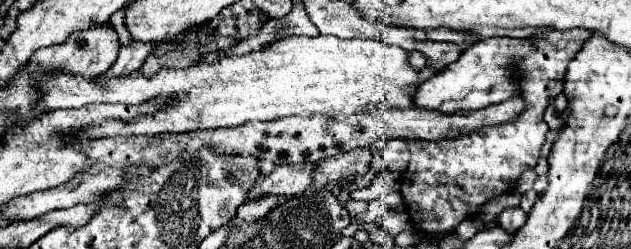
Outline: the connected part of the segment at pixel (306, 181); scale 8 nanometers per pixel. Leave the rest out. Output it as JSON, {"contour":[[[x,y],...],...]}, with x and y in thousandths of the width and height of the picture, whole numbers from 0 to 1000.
{"contour":[[[475,655],[469,671],[437,663],[428,703],[412,703],[409,711],[406,743],[393,767],[390,807],[393,799],[409,799],[409,791],[425,783],[425,775],[453,783],[453,791],[475,783],[494,743],[494,695],[498,695],[494,655]]]}

